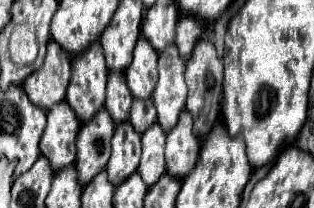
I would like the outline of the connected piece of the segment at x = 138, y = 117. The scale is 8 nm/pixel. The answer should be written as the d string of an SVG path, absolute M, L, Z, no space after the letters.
M134 99L130 111L130 123L138 133L144 133L152 123L156 123L156 107L150 99Z

